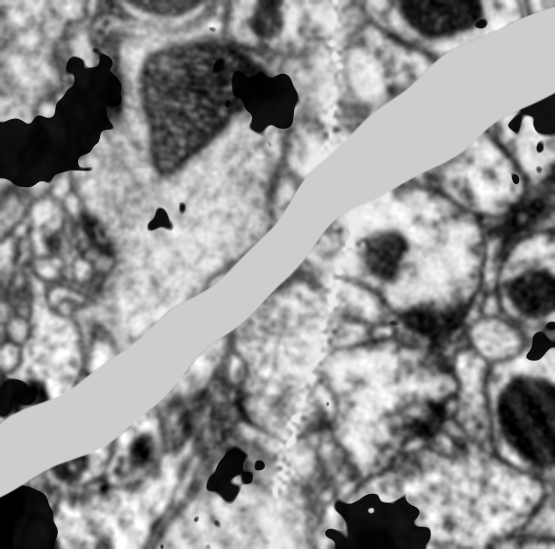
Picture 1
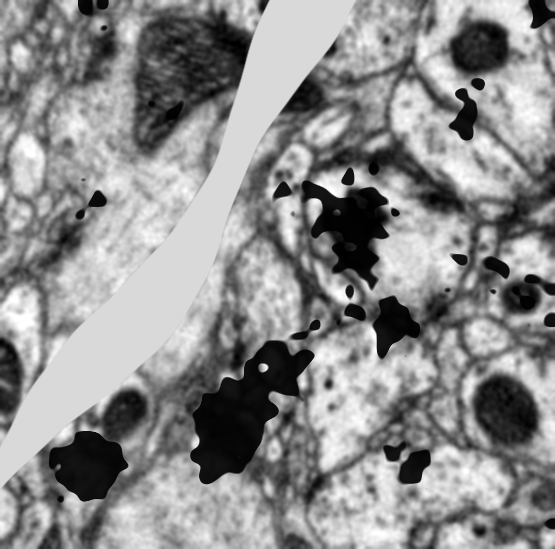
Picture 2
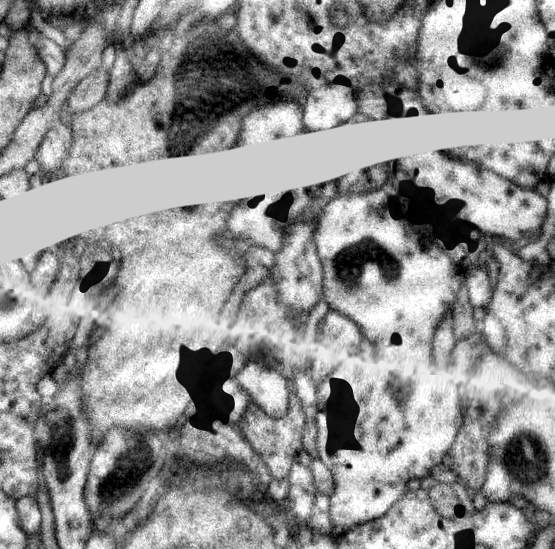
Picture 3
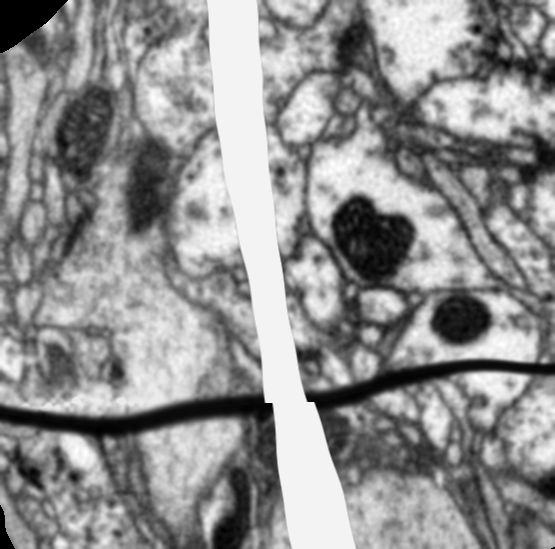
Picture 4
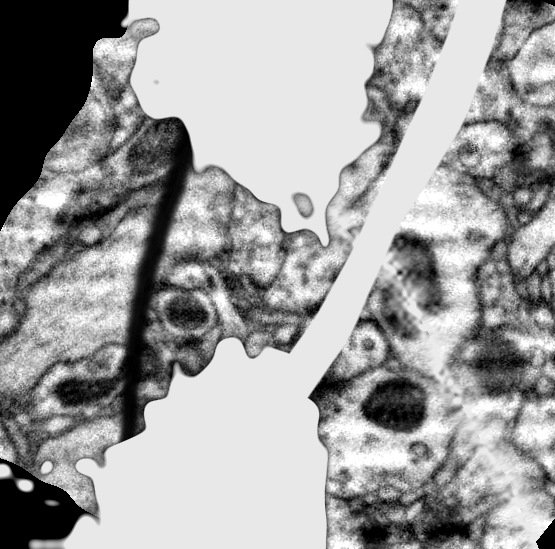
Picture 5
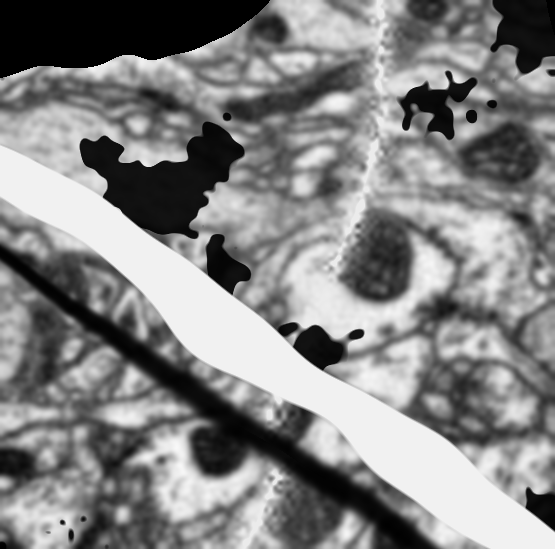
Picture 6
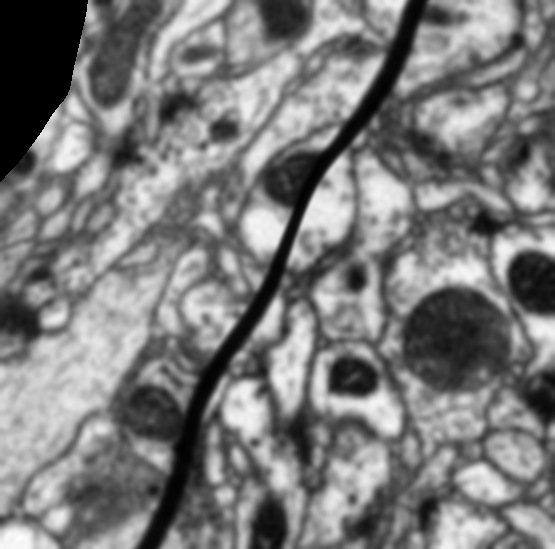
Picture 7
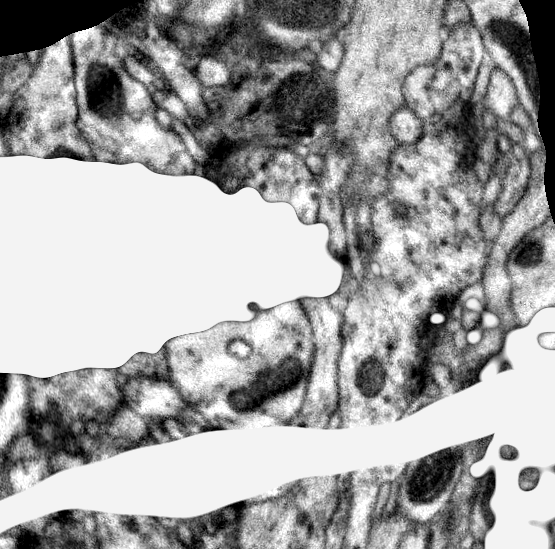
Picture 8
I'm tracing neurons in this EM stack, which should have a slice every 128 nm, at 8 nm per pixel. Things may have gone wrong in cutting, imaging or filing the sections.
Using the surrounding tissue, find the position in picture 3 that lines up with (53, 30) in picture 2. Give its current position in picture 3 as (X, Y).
(94, 42)

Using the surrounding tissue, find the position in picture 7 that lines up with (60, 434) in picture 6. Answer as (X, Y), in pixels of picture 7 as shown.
(258, 501)

